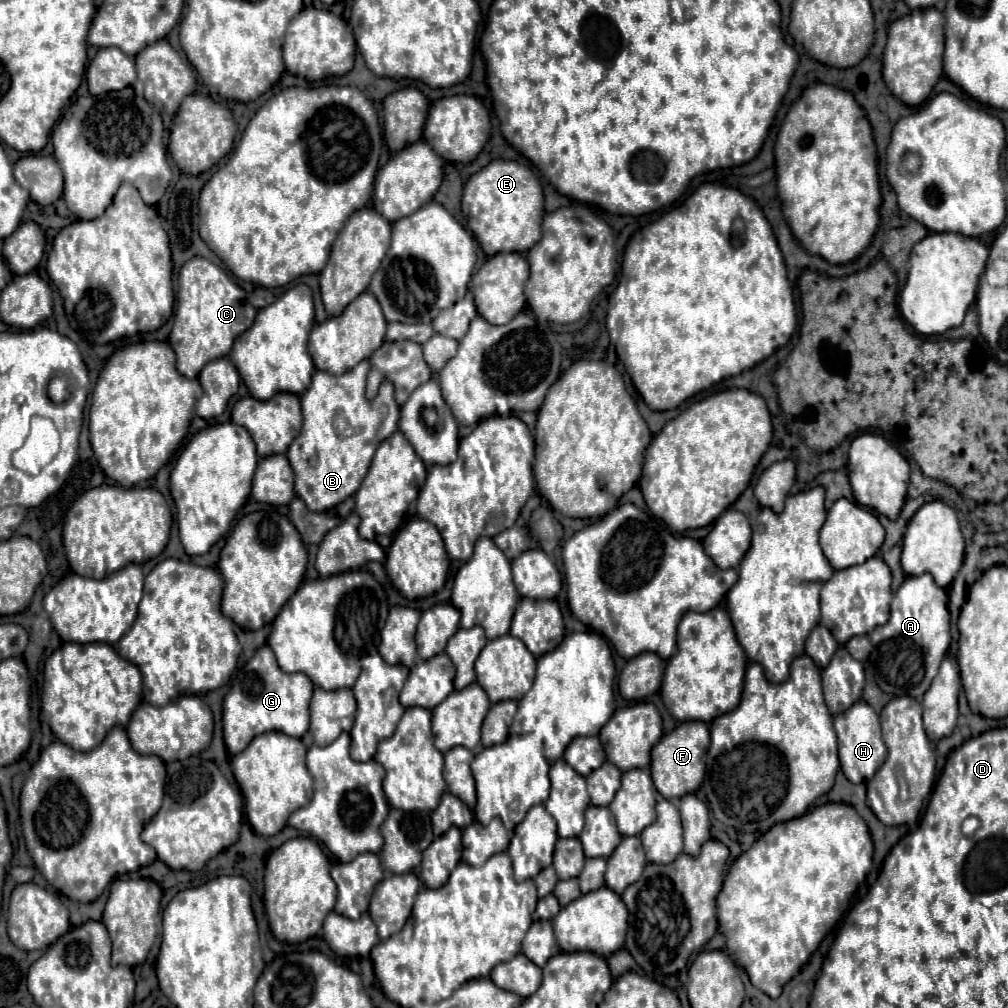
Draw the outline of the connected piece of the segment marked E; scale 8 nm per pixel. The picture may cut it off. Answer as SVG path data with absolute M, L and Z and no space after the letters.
M492 160L464 184L462 212L468 218L468 228L488 256L498 252L524 254L540 240L540 222L544 216L540 180L526 164L514 160Z

